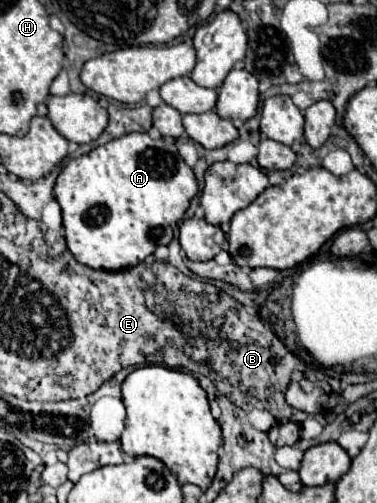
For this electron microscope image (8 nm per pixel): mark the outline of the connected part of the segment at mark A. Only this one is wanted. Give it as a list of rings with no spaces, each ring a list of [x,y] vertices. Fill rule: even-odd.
[[[128,133],[96,147],[88,155],[70,159],[60,171],[54,187],[56,201],[60,203],[64,215],[68,249],[80,263],[106,271],[134,267],[152,255],[158,245],[168,245],[172,241],[174,227],[186,213],[196,193],[196,175],[180,157],[174,139],[152,139],[148,133]]]

